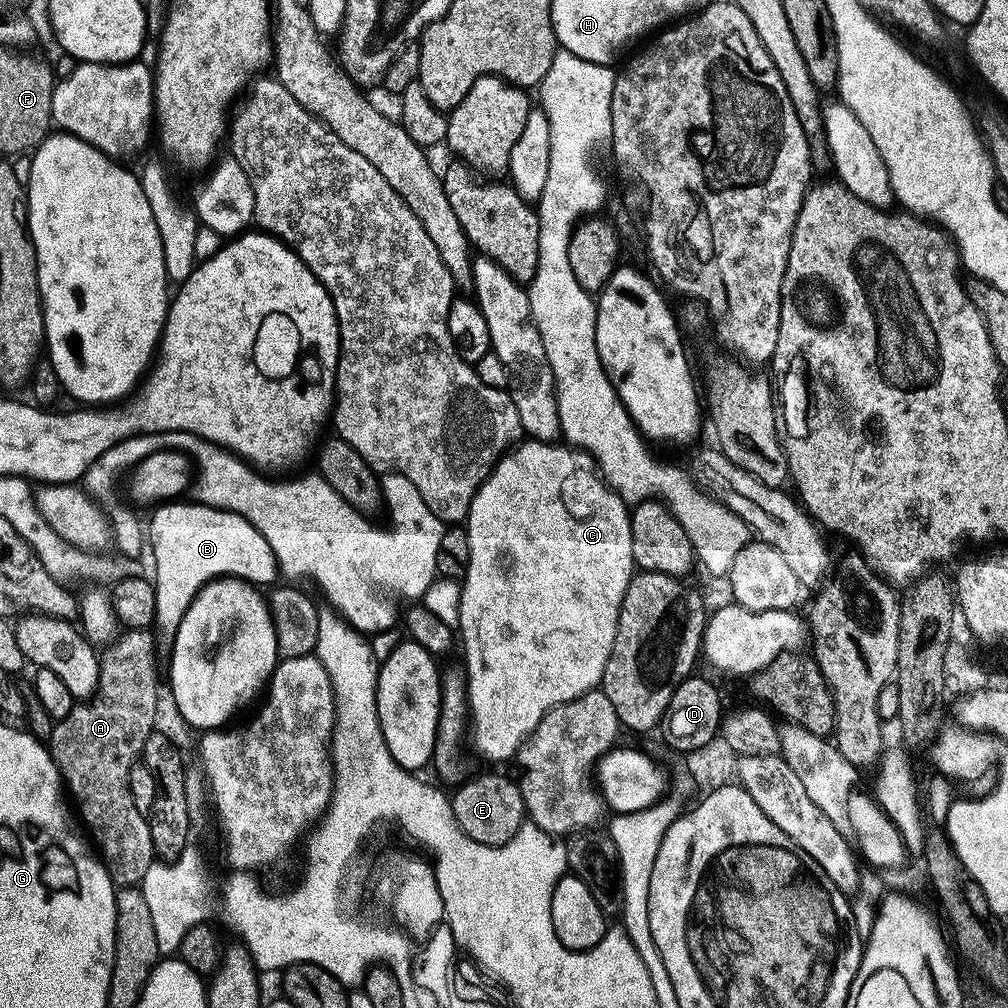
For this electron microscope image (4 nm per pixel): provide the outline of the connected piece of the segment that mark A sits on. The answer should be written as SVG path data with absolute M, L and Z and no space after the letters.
M125 631L108 648L109 652L103 653L100 661L100 688L95 696L87 702L77 703L70 718L55 725L50 743L52 760L60 771L60 778L74 804L76 799L79 819L90 836L92 831L91 839L104 861L104 867L113 884L120 890L140 886L152 864L158 860L149 817L144 816L138 806L134 806L134 794L130 794L130 770L141 763L146 742L158 728L156 715L160 712L160 664L156 661L156 646L158 640L151 631Z

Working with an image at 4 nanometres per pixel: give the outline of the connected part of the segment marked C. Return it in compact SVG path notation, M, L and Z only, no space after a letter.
M524 442L512 449L492 471L487 482L480 486L468 511L466 527L470 538L470 566L468 577L463 580L460 604L460 625L458 636L464 639L464 660L468 678L468 706L470 709L470 740L476 743L476 752L484 760L500 764L503 760L515 761L520 747L538 730L547 712L553 712L566 702L574 702L587 692L595 692L604 683L606 662L614 650L614 638L620 625L622 602L626 590L637 571L632 541L632 512L624 499L604 483L594 461L587 452L571 446L559 448L559 443L542 444Z

